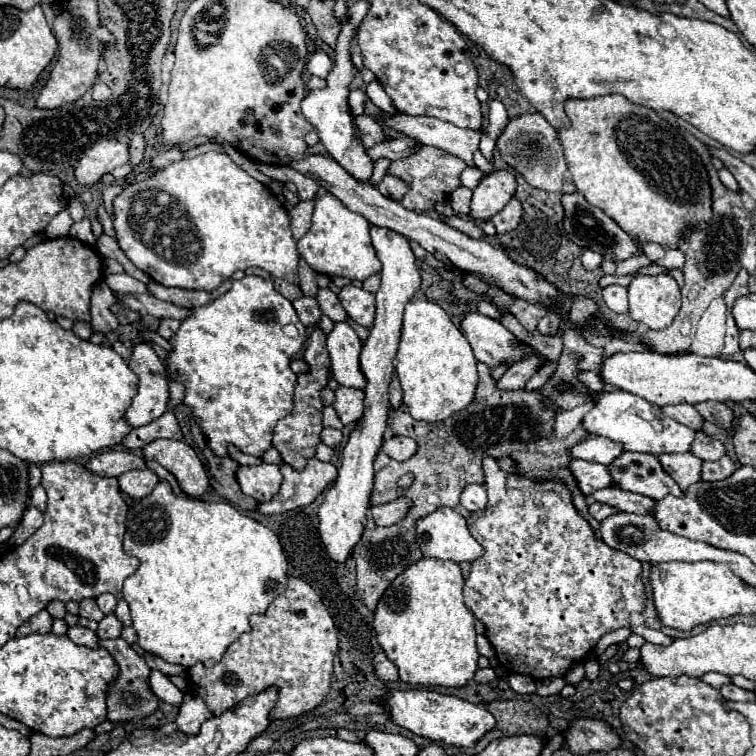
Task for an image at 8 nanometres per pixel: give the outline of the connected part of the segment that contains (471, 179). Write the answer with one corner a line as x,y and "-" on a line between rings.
467,167
463,173
461,173
461,185
469,187
469,189
475,189
477,183
481,181
483,173
477,169
477,167

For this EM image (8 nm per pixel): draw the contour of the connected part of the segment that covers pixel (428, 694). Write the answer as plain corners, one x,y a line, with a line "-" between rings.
427,689
393,691
389,697
385,697
385,707
397,725
413,731
415,735
455,747
473,747
485,733
495,727
495,717
487,709
459,697
441,695

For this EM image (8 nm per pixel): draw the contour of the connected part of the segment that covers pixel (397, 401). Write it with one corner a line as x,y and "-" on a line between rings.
393,375
393,379
391,379
391,389
389,389
389,393
391,393
389,403
391,403
393,409
397,409
397,407
403,403
403,391
401,391
401,385
399,385
397,375

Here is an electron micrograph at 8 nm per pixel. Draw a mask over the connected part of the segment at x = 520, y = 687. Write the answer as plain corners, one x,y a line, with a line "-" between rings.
519,673
509,675
509,685
517,693
535,693
535,681
527,675
519,675

